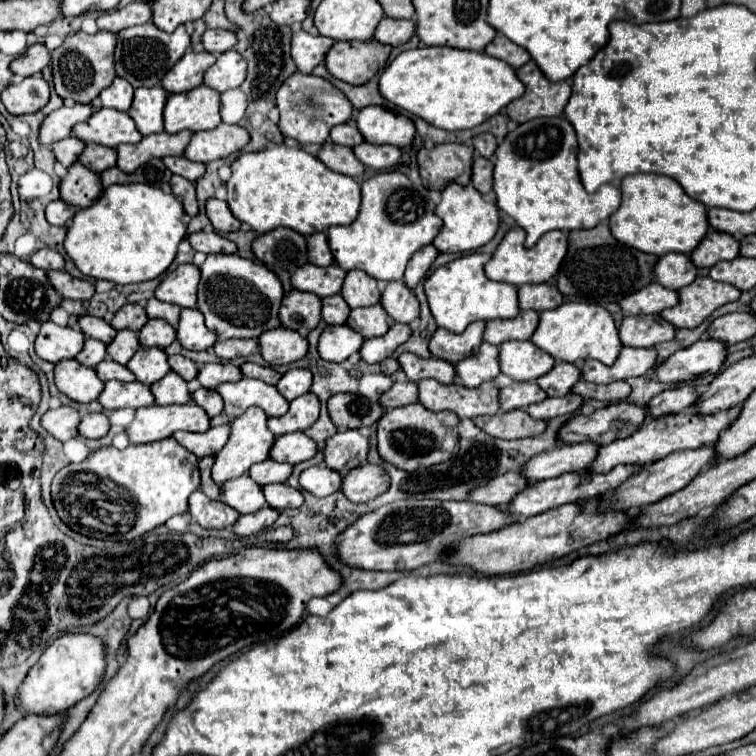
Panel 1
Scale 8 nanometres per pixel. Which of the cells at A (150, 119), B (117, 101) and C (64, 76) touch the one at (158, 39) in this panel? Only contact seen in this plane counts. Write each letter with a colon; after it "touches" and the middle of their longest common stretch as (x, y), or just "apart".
A: touches (147, 86)
B: touches (126, 81)
C: touches (113, 56)

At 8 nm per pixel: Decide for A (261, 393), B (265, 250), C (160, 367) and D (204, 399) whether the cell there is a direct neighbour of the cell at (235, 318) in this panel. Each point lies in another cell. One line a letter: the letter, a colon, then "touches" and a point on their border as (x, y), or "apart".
A: apart
B: touches (264, 264)
C: apart
D: apart

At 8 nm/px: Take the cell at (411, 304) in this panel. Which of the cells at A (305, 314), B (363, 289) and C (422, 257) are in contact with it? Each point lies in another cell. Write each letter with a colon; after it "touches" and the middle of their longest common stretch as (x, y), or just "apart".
A: apart
B: touches (380, 294)
C: touches (406, 284)

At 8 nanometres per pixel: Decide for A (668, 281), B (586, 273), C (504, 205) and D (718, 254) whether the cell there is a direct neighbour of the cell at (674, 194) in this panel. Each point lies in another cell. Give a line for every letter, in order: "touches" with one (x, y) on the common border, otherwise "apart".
A: touches (675, 251)
B: touches (629, 245)
C: touches (619, 205)
D: touches (700, 241)

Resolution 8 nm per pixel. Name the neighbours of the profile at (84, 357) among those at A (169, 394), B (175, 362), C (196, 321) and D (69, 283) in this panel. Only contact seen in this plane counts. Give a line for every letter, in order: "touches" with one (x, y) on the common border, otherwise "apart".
A: apart
B: apart
C: apart
D: apart

